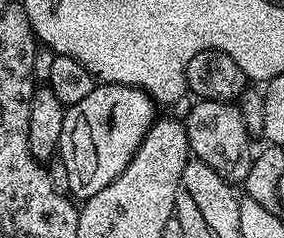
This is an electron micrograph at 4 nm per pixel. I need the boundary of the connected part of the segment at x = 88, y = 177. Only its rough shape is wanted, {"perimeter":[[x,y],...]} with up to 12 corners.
{"perimeter":[[96,84],[67,109],[72,198],[125,171],[157,120],[143,89]]}

